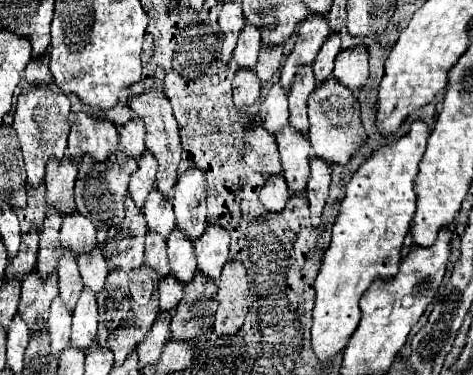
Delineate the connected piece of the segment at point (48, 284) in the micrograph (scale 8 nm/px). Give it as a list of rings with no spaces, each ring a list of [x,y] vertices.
[[[35,271],[25,275],[21,287],[21,301],[19,301],[19,315],[27,321],[31,331],[35,331],[35,323],[43,319],[43,313],[49,311],[53,297],[59,293],[57,287],[57,273],[49,275],[49,279],[37,277]]]

